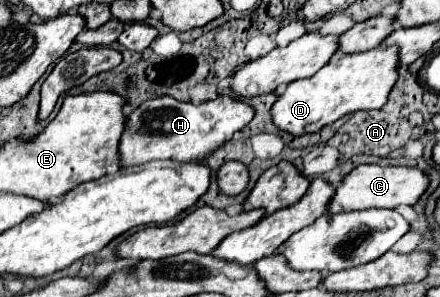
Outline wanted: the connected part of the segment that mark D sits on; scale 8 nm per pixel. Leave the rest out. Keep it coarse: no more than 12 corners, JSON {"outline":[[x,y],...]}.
{"outline":[[397,46],[335,54],[271,110],[301,136],[381,108],[397,82]]}

